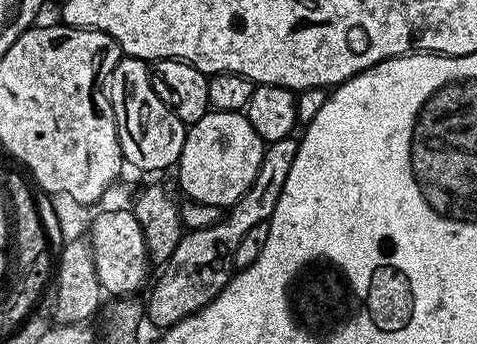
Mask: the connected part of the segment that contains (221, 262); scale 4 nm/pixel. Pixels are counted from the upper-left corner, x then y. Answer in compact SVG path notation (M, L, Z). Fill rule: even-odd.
M290 136L283 140L275 140L268 143L265 148L265 158L261 161L261 167L257 173L257 179L252 188L238 200L238 202L228 207L227 213L221 221L213 226L203 227L201 230L189 230L179 240L179 246L175 252L160 267L161 275L152 283L153 291L149 294L149 306L147 302L147 318L154 322L160 328L173 326L179 320L183 320L188 314L193 314L197 310L203 309L219 292L229 283L229 279L235 273L235 263L233 257L247 232L251 228L268 223L269 217L275 212L275 204L279 204L279 192L283 192L283 184L287 184L287 172L291 172L291 164L295 161L295 152L297 151L298 139Z

